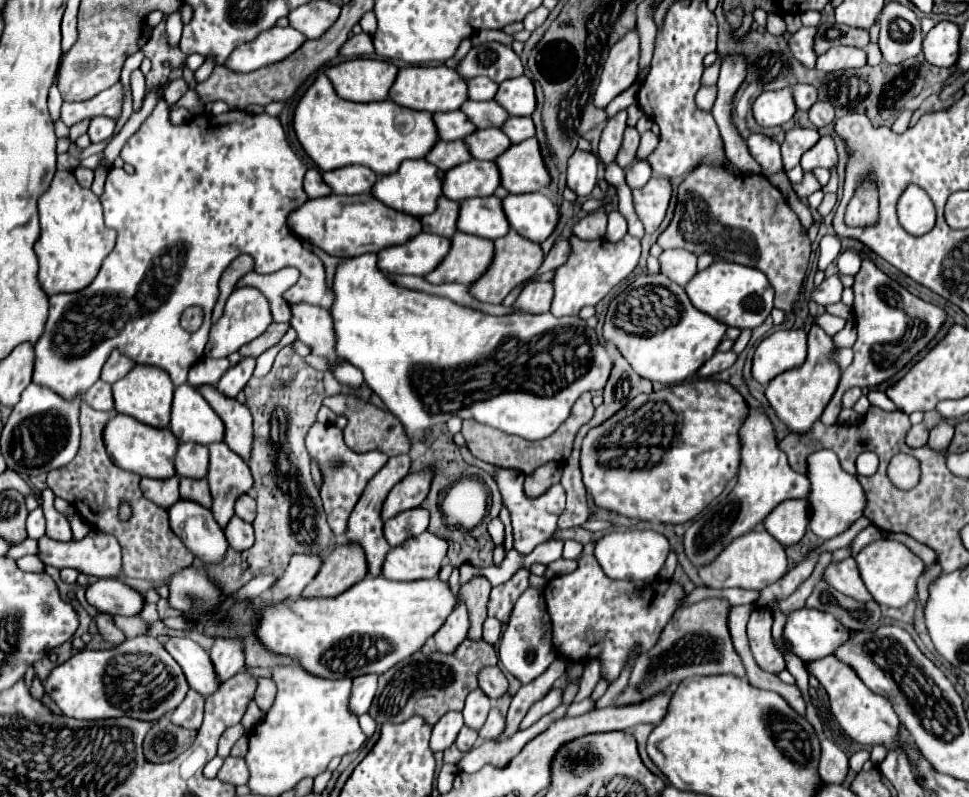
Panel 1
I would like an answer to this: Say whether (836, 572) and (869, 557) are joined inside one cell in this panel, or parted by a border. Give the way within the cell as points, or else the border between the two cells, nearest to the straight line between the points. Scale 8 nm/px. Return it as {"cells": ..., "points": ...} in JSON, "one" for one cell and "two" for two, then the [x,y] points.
{"cells":"two","points":[[855,558],[855,561],[858,565],[859,573],[862,577],[862,582],[865,583],[867,589],[869,590],[870,596],[873,596],[874,600]]}

